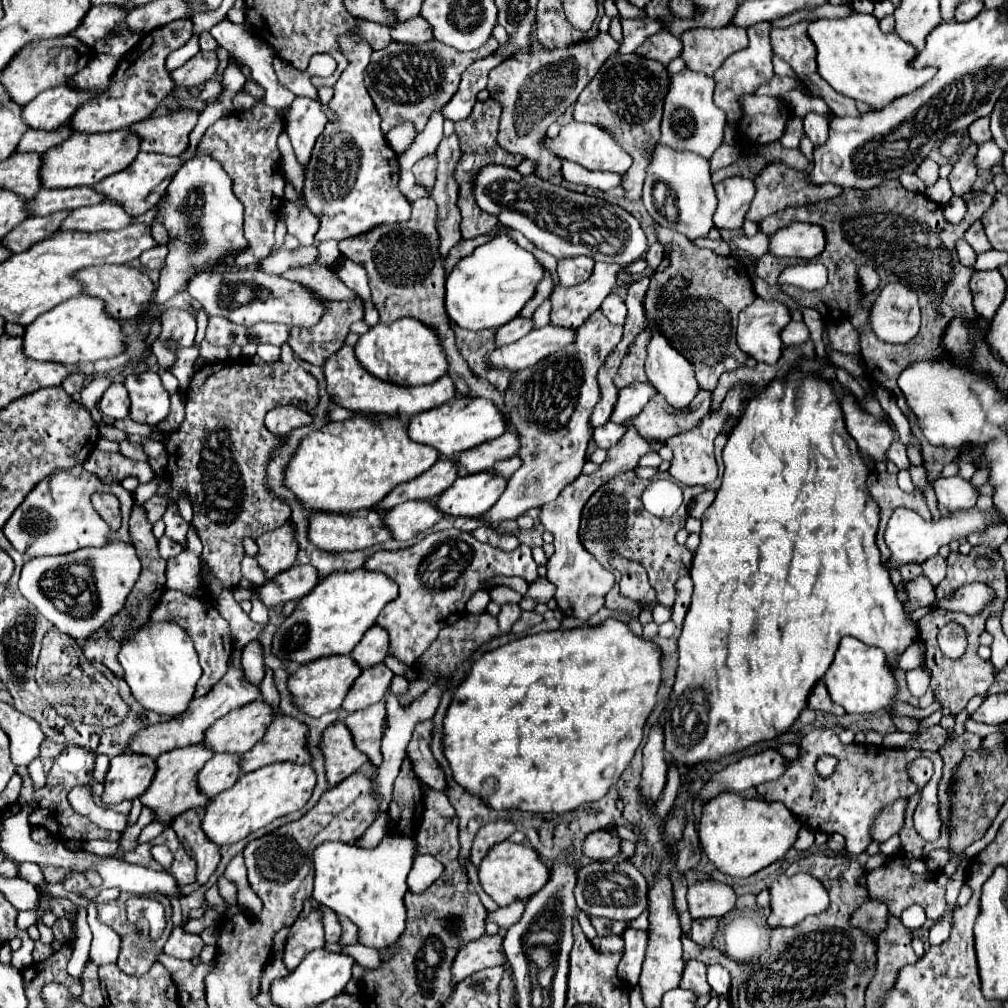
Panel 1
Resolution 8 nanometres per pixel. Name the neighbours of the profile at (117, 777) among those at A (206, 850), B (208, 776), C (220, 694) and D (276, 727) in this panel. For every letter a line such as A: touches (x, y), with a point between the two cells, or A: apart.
A: apart
B: apart
C: touches (141, 753)
D: apart

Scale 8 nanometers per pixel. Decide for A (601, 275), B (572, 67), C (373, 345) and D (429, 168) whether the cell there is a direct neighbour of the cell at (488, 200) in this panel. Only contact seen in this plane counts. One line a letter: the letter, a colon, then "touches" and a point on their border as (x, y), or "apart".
A: touches (611, 262)
B: touches (546, 178)
C: apart
D: apart

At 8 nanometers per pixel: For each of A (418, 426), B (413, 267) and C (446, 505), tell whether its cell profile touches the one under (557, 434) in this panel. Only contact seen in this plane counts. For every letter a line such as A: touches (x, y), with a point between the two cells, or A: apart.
A: touches (508, 419)
B: touches (503, 403)
C: touches (497, 499)

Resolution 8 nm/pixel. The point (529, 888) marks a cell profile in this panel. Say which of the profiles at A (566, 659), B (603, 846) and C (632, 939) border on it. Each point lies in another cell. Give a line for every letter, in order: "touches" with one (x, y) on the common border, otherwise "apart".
A: apart
B: apart
C: apart

